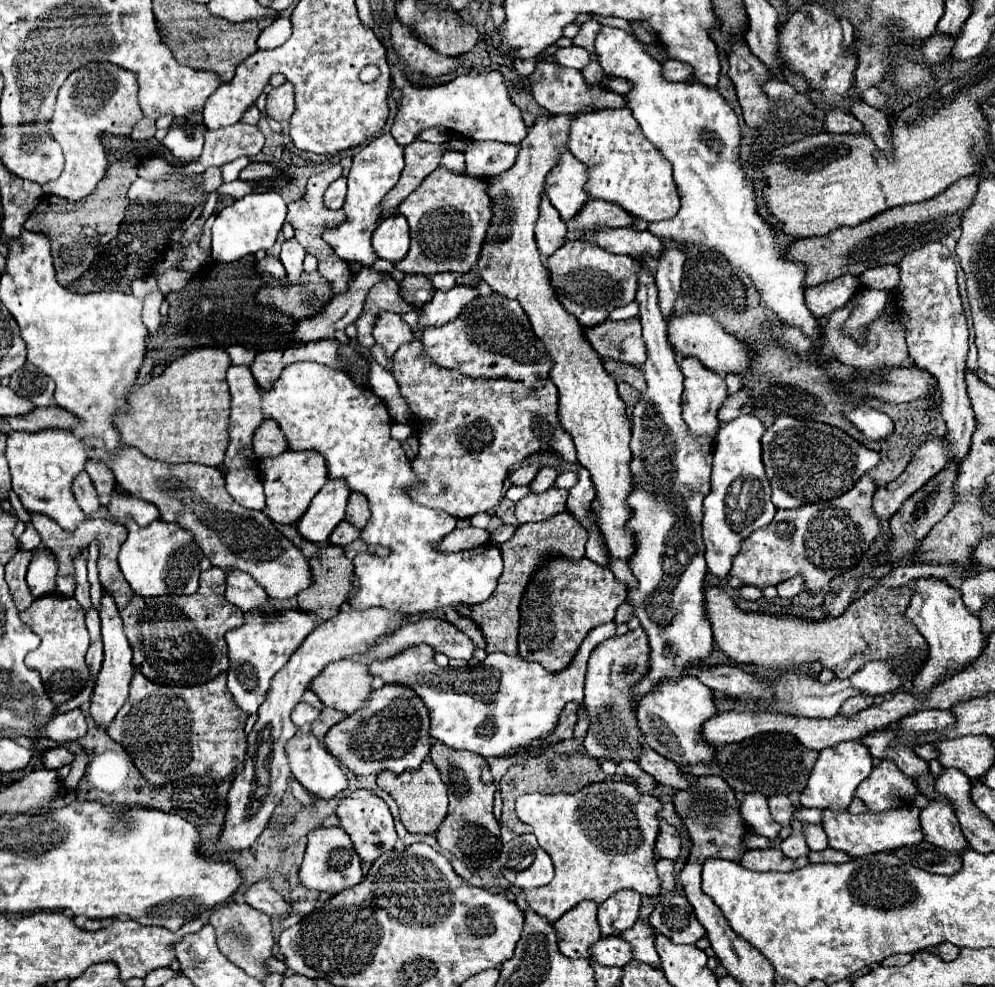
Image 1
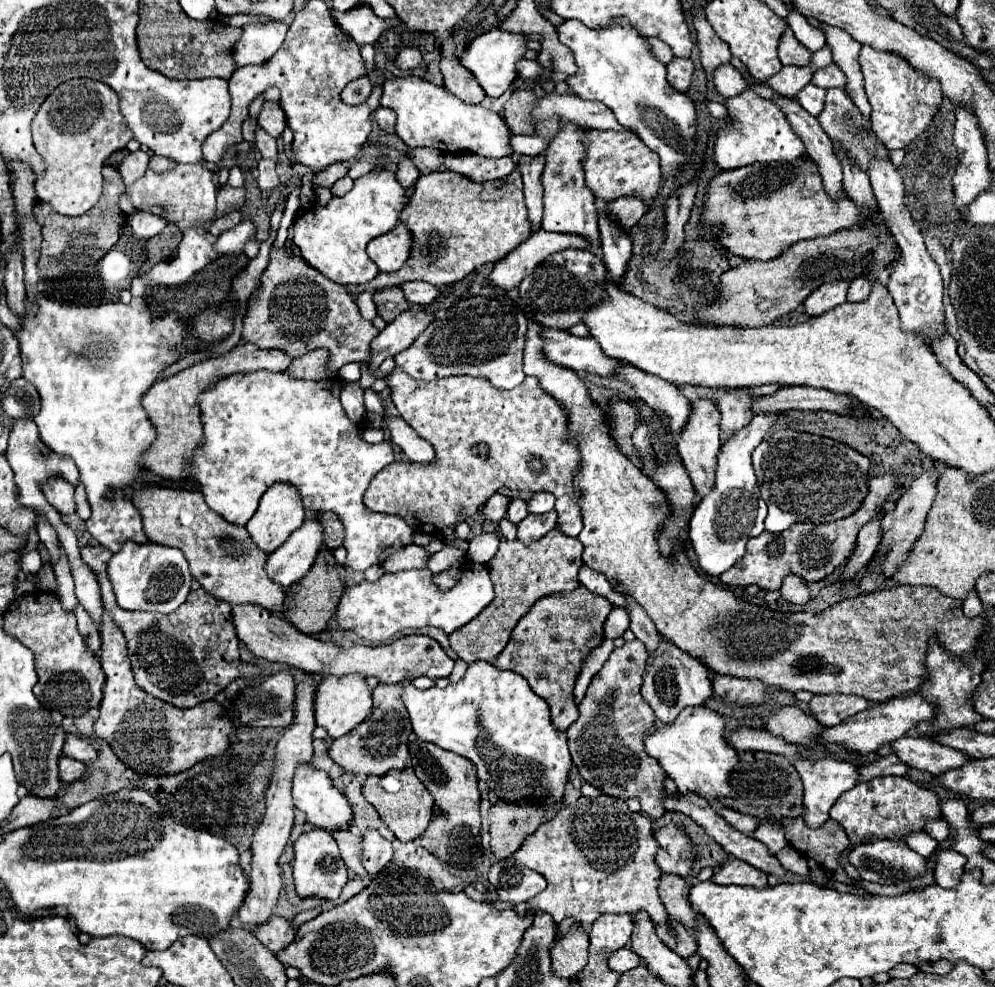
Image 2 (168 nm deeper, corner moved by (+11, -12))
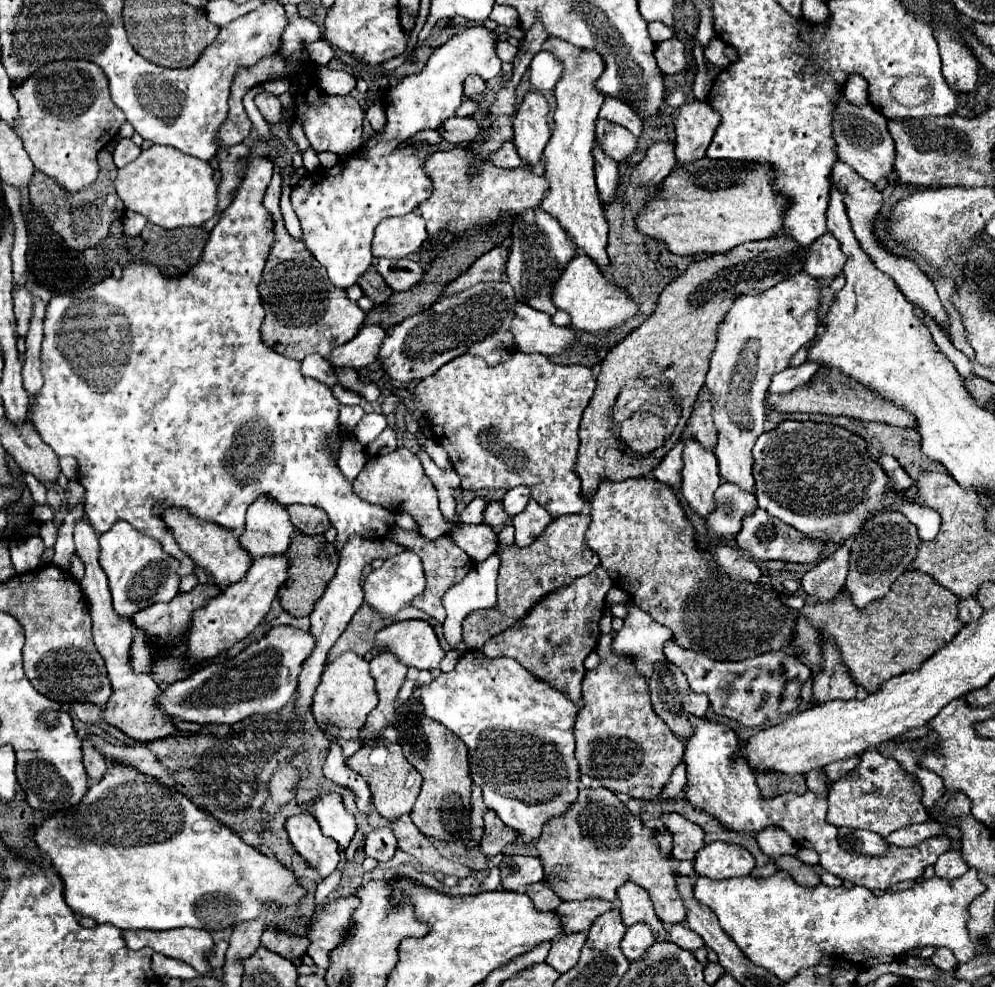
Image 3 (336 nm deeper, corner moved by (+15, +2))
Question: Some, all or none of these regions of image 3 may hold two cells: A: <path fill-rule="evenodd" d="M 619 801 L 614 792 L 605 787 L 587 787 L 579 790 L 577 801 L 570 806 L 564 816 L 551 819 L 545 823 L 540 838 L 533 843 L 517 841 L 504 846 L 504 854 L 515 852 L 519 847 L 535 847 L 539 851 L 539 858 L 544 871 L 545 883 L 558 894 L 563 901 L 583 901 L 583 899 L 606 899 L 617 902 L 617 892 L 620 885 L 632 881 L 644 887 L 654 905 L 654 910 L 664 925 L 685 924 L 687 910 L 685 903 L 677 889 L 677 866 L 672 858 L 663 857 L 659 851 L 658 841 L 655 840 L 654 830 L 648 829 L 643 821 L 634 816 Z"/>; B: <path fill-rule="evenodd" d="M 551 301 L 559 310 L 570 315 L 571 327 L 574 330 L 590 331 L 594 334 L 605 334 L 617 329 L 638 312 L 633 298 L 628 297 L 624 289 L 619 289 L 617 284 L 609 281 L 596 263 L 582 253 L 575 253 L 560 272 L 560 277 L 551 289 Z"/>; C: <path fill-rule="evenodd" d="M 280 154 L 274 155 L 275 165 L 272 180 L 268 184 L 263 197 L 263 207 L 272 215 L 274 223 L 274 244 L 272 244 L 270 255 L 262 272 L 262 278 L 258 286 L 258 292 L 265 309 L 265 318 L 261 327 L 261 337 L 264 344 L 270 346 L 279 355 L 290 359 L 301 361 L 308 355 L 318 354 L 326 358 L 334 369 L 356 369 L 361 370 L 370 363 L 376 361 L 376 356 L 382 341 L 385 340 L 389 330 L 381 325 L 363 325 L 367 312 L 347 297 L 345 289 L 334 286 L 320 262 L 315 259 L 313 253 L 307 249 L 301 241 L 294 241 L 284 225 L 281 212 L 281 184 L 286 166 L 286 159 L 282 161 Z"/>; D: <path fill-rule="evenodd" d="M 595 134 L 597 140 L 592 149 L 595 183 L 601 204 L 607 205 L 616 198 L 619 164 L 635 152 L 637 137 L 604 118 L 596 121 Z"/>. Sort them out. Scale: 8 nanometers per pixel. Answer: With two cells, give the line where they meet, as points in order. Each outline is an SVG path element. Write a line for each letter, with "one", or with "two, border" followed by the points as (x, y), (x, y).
A: one
B: one
C: two, border (363, 325), (352, 338), (340, 344), (327, 357), (328, 359)
D: two, border (596, 143), (606, 155), (614, 159), (618, 164)

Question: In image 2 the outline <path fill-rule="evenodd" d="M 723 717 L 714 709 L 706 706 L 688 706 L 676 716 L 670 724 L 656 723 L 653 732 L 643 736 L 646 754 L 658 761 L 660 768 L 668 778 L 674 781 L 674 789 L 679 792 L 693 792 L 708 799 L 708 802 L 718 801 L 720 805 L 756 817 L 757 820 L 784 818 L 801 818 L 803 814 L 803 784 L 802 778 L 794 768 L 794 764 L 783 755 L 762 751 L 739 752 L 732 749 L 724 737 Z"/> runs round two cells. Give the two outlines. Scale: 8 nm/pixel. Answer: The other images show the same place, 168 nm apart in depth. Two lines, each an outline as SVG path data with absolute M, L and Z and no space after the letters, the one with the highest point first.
M688 706L670 724L656 723L653 732L643 736L646 754L658 761L668 778L674 781L679 792L693 792L714 802L720 797L735 797L727 776L737 765L738 753L724 737L723 717L706 706Z
M762 751L738 753L737 765L727 776L735 797L724 796L717 801L720 805L756 817L757 820L784 818L801 818L803 814L802 778L794 768L794 764L783 755Z

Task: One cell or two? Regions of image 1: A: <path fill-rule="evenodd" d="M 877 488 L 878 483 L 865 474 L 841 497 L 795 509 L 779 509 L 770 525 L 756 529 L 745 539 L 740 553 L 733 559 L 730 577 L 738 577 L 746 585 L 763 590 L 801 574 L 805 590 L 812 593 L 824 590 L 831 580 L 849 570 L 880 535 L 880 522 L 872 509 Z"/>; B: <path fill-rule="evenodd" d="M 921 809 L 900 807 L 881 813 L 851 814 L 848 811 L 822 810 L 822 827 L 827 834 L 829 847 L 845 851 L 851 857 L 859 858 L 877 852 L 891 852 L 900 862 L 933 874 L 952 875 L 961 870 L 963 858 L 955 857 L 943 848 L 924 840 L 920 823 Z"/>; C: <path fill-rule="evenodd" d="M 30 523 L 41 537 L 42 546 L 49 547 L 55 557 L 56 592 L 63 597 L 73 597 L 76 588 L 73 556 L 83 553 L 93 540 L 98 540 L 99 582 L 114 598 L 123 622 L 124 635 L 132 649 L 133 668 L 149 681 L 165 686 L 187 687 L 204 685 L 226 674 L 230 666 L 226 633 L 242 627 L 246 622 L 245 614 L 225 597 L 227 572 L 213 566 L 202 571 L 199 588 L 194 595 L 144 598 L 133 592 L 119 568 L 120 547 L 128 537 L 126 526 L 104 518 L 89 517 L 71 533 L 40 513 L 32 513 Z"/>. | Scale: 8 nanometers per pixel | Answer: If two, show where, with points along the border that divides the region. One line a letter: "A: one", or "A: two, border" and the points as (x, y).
A: one
B: two, border (923, 840), (914, 844), (893, 848), (890, 851)
C: one

